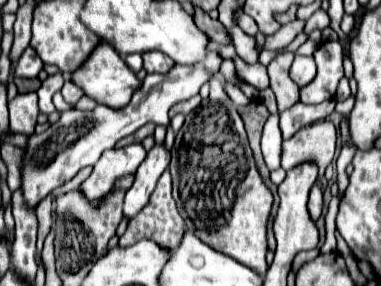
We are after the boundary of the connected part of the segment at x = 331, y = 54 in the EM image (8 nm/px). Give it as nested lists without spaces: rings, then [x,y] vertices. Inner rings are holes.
[[[324,41],[319,44],[315,54],[317,74],[311,84],[301,88],[301,102],[319,104],[335,96],[337,84],[343,78],[343,58],[339,41]]]

